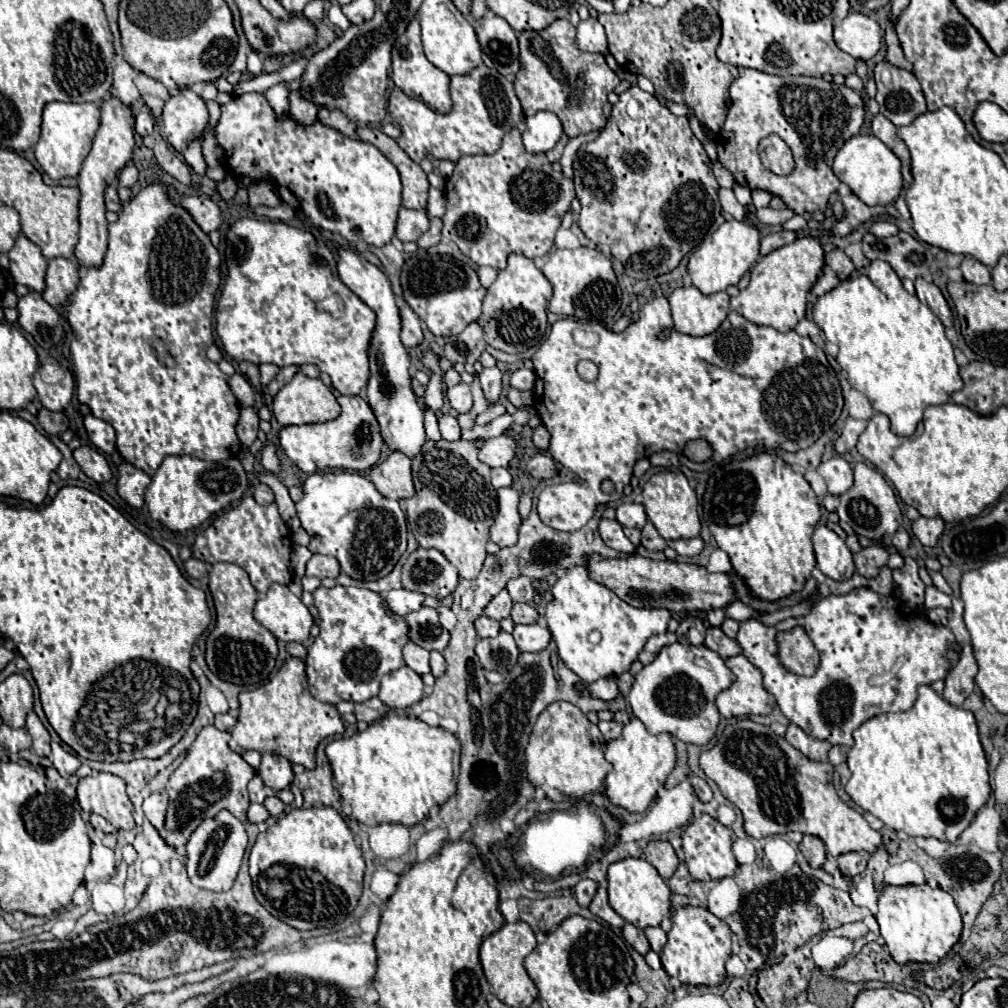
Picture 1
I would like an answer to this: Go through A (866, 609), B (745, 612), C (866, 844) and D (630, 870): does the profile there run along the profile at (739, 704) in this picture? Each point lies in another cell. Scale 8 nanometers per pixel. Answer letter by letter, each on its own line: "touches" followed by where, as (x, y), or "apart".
A: touches (762, 678)
B: apart
C: touches (746, 717)
D: apart

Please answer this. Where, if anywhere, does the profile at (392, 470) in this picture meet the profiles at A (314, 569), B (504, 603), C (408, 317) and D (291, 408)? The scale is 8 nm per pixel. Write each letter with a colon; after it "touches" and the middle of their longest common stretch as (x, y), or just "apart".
A: apart
B: apart
C: apart
D: apart

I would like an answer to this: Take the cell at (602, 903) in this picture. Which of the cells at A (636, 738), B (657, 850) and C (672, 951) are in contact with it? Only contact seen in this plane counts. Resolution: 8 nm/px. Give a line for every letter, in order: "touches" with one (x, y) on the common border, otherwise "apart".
A: apart
B: apart
C: apart

